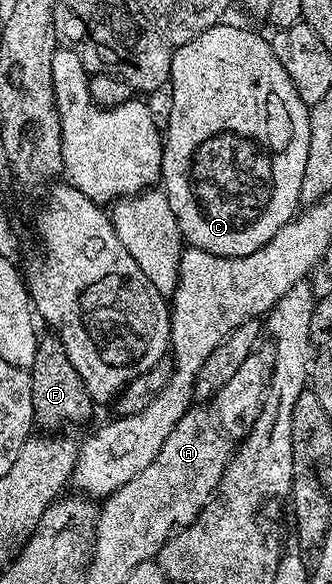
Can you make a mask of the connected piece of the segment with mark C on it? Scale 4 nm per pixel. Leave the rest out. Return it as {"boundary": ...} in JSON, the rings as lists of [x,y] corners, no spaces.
{"boundary":[[[220,24],[201,32],[189,44],[185,44],[180,54],[171,60],[171,88],[172,115],[163,140],[163,177],[161,189],[166,194],[169,205],[176,216],[177,224],[184,239],[190,245],[201,248],[205,252],[213,252],[217,256],[249,256],[257,252],[283,227],[285,220],[295,217],[301,203],[301,176],[305,176],[305,159],[309,156],[309,116],[308,107],[304,106],[301,96],[297,96],[297,88],[293,88],[293,80],[289,80],[289,72],[281,68],[281,60],[273,56],[273,48],[266,37],[254,34],[251,30],[242,30],[239,26]]]}

